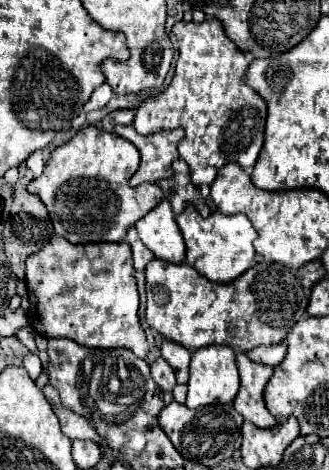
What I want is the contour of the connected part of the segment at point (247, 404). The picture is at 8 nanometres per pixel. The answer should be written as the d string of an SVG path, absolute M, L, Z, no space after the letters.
M246 353L236 355L236 365L240 371L240 391L234 399L234 409L256 427L274 427L276 419L264 403L264 387L272 377L272 367L250 361Z

